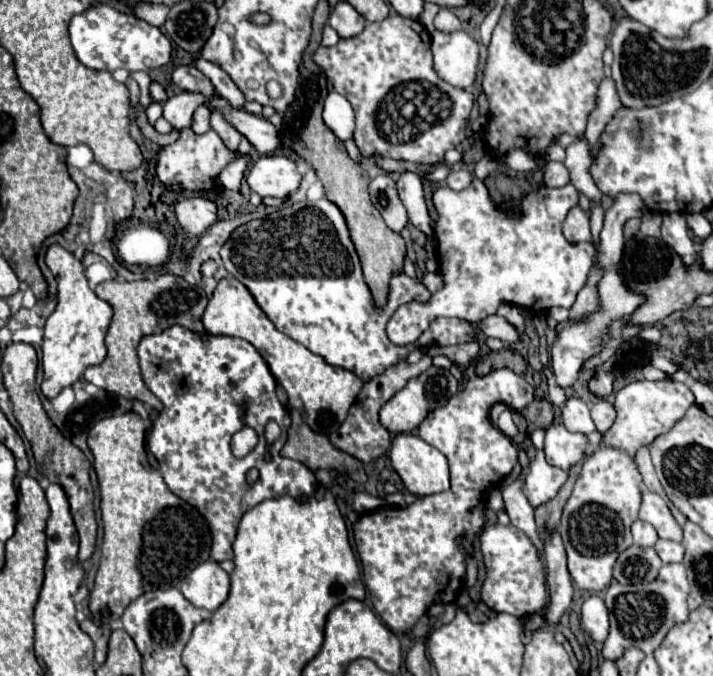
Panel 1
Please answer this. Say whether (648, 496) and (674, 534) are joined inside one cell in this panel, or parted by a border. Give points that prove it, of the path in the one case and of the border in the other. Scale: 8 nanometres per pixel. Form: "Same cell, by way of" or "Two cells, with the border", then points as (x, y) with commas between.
Same cell, by way of (655, 515), (669, 524)

